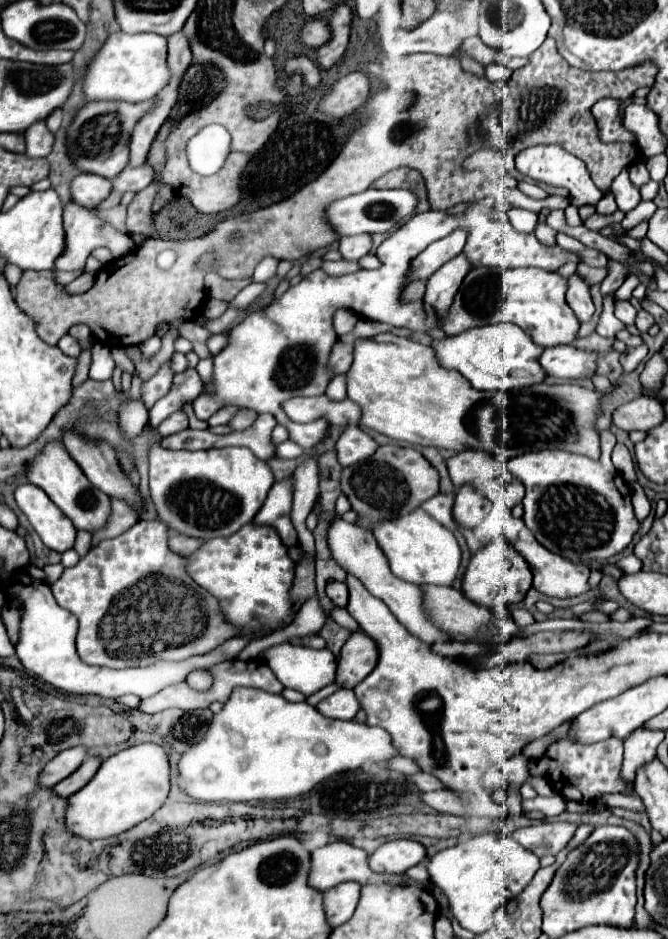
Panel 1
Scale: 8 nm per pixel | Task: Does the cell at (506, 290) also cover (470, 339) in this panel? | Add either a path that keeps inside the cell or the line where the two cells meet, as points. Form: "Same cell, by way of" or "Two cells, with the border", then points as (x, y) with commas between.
Two cells, with the border (447, 336), (461, 334), (461, 332), (469, 330), (469, 328), (489, 324), (511, 323), (522, 328), (534, 342), (534, 345), (544, 349)

